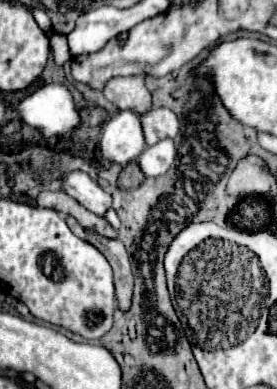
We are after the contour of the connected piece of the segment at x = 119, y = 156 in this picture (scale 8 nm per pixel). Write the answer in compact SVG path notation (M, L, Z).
M121 111L111 117L101 131L99 147L105 159L111 159L119 165L127 165L139 157L139 153L145 149L139 115L133 111Z

